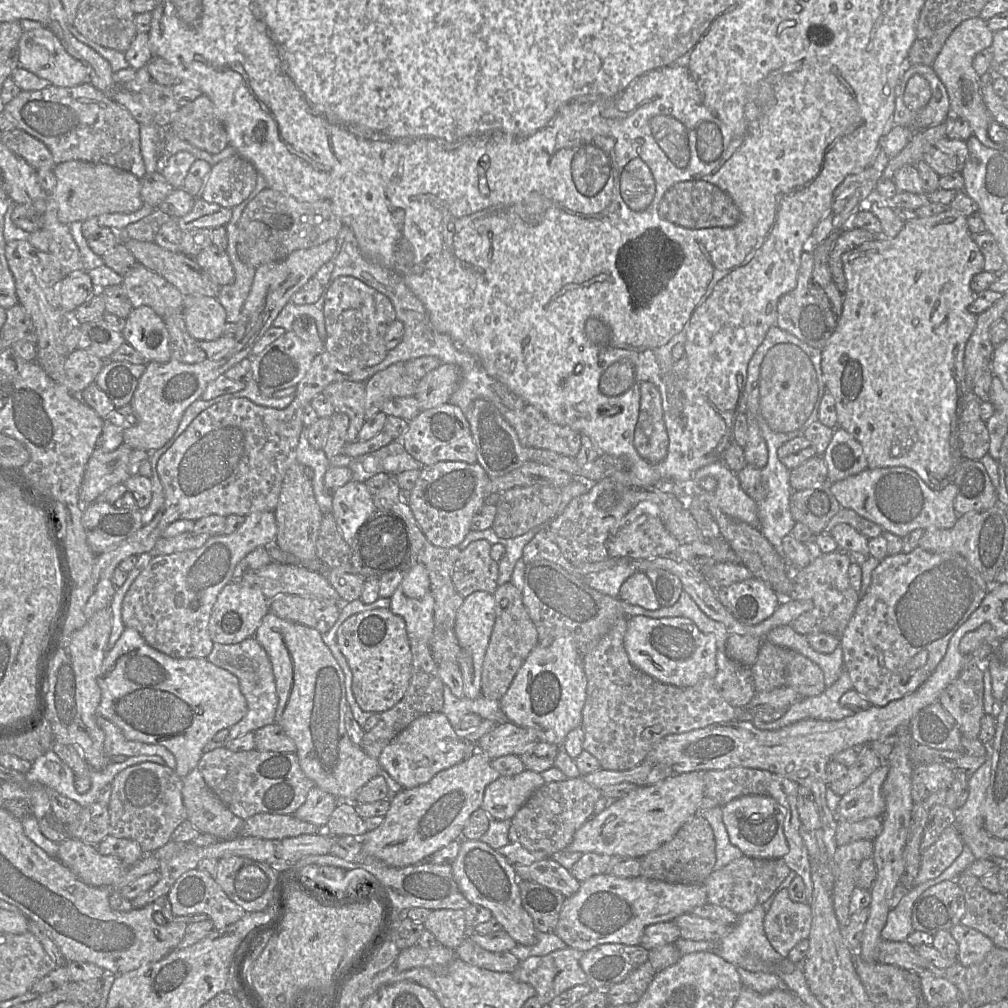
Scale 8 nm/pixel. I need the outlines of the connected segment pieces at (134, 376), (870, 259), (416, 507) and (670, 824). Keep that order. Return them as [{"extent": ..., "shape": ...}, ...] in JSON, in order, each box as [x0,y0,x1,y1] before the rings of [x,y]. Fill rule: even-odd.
[{"extent":[94,361,145,409],"shape":[[[106,361],[94,383],[107,394],[116,409],[122,408],[131,402],[145,370],[145,364]]]},{"extent":[821,208,984,491],"shape":[[[948,208],[930,217],[917,217],[905,222],[900,233],[893,238],[878,236],[842,255],[846,290],[843,293],[842,313],[837,327],[822,349],[821,367],[829,391],[834,399],[838,426],[859,441],[868,461],[868,468],[903,466],[916,472],[924,483],[934,491],[951,484],[963,460],[958,440],[958,422],[964,407],[965,350],[977,324],[977,315],[969,310],[976,294],[971,289],[973,276],[984,271],[984,255],[974,242],[967,225],[967,217]]]},{"extent":[408,461,490,548],"shape":[[[439,461],[424,466],[410,492],[408,504],[426,538],[442,548],[458,547],[472,530],[474,515],[486,502],[490,477],[478,463]]]},{"extent":[565,771,705,858],"shape":[[[693,771],[674,774],[658,783],[639,786],[626,796],[615,800],[599,814],[592,815],[574,834],[571,843],[565,850],[570,852],[606,854],[612,857],[642,858],[646,854],[658,849],[661,845],[673,839],[678,830],[692,817],[698,815],[698,805],[705,797],[704,773]],[[607,834],[613,834],[614,839],[607,842]]]}]

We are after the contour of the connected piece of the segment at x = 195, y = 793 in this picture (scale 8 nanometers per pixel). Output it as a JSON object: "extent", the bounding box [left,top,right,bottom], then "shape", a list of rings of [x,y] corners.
{"extent":[182,768,244,841],"shape":[[[198,768],[190,771],[182,781],[187,819],[198,831],[224,841],[239,837],[244,820],[236,816],[208,787]]]}

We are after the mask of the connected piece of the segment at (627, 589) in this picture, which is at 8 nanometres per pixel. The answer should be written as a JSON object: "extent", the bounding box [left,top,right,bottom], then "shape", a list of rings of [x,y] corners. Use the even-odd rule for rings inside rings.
{"extent":[619,571,659,610],"shape":[[[636,571],[620,587],[619,598],[646,610],[658,610],[659,604],[650,579],[645,572]]]}

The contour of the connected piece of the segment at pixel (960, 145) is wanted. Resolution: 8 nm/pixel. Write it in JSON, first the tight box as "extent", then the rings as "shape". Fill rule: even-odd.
{"extent":[923,136,968,177],"shape":[[[947,136],[937,141],[924,155],[923,160],[941,177],[962,171],[968,157],[968,147],[964,140]]]}

